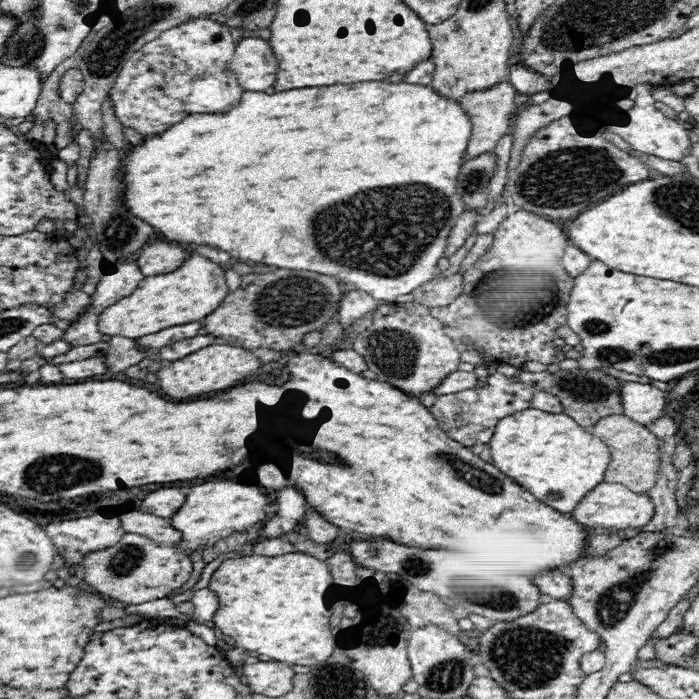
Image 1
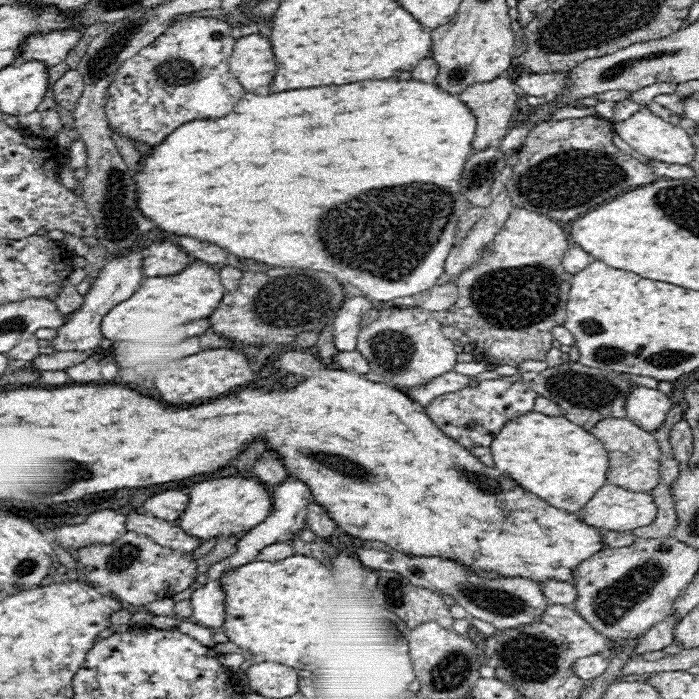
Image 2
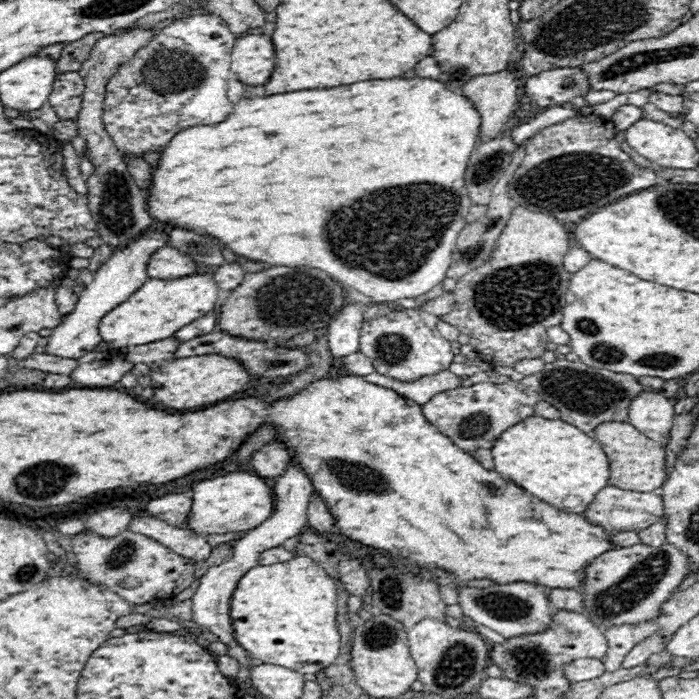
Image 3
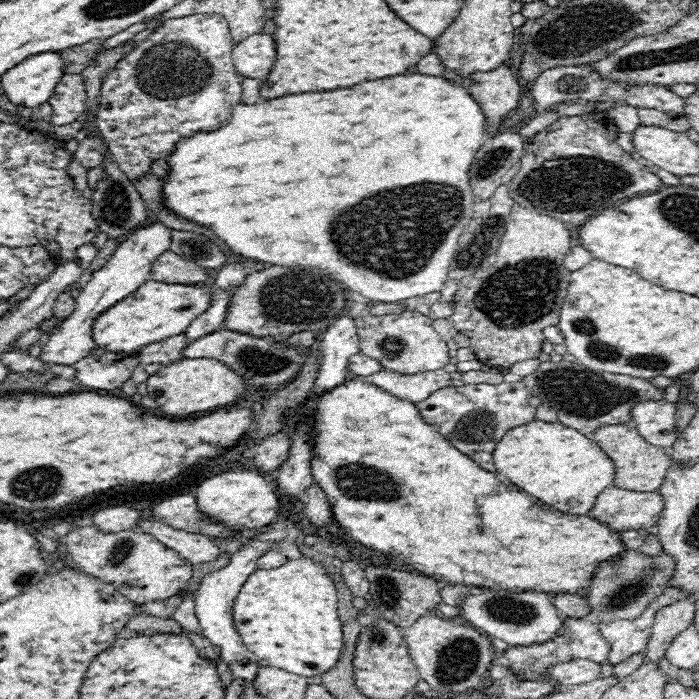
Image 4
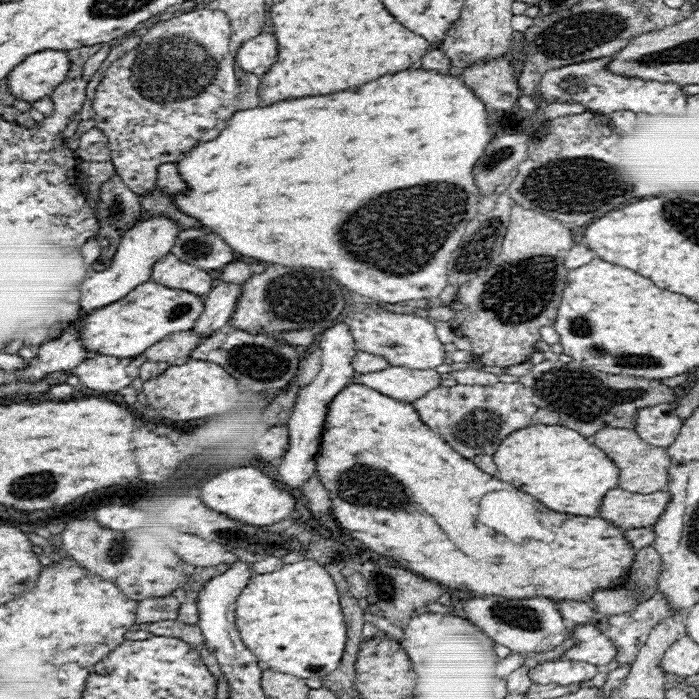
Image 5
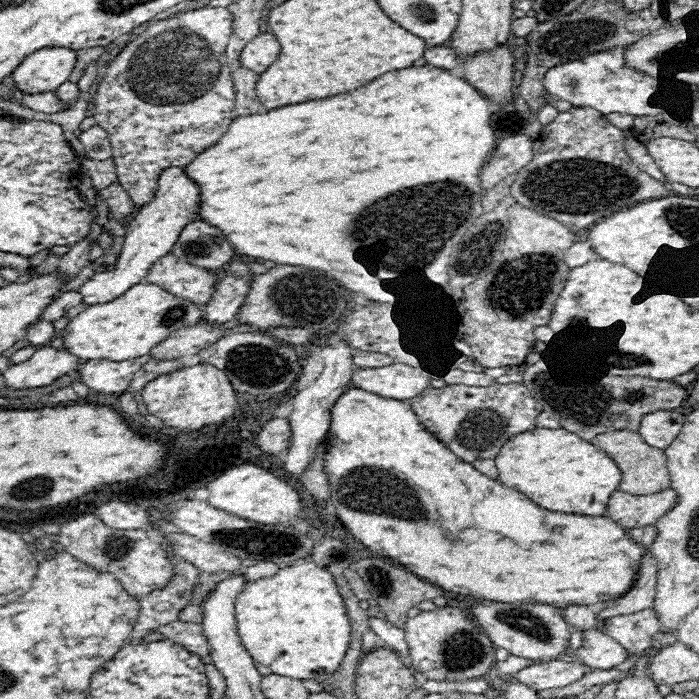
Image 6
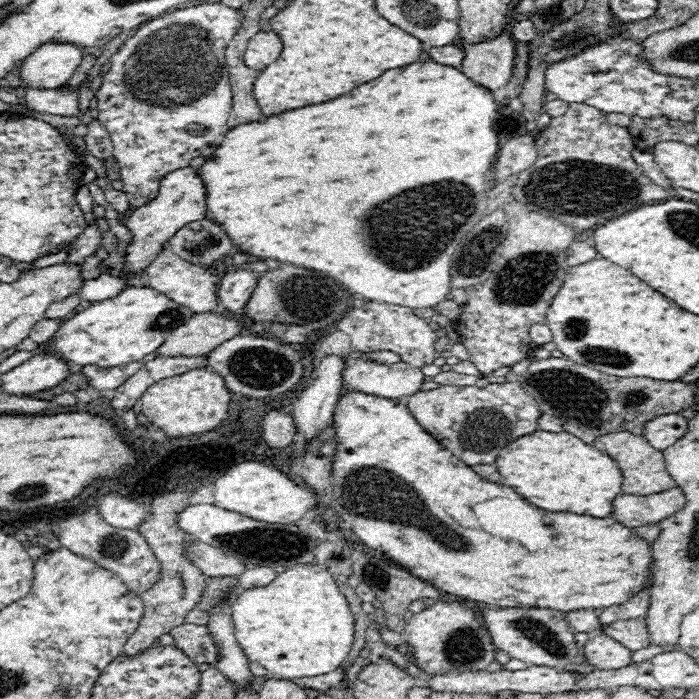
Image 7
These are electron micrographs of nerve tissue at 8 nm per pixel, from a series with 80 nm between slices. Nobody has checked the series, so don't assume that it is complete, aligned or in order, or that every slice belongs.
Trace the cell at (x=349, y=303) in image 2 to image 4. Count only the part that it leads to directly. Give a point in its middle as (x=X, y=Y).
(x=341, y=342)

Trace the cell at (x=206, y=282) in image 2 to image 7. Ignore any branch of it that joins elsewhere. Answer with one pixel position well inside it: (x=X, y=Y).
(x=110, y=333)

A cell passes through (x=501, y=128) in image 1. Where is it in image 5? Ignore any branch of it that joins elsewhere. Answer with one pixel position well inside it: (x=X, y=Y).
(x=493, y=79)

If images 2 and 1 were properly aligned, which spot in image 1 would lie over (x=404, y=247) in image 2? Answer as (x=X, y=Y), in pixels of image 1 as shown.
(x=404, y=247)

